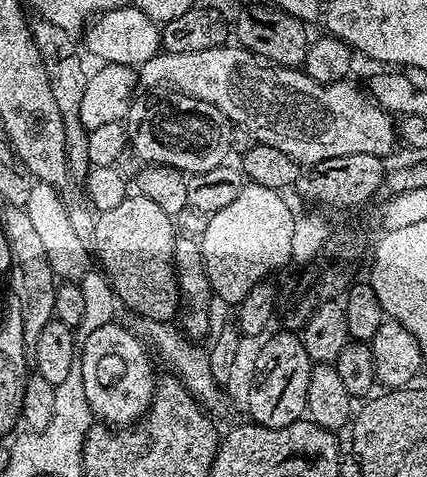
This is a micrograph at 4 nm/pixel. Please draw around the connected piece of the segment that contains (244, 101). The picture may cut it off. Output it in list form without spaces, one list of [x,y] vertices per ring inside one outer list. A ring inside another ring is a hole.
[[[221,46],[210,50],[194,50],[194,54],[174,54],[173,52],[162,50],[154,58],[150,58],[144,64],[139,65],[139,87],[141,89],[149,88],[152,92],[160,92],[156,94],[179,94],[181,96],[191,96],[193,100],[210,102],[210,106],[218,106],[218,110],[222,110],[222,114],[226,114],[233,125],[245,127],[252,135],[255,143],[275,146],[278,150],[282,150],[282,154],[290,154],[290,158],[294,158],[296,163],[301,166],[311,166],[322,162],[326,158],[346,158],[346,154],[374,154],[381,158],[388,158],[388,155],[392,152],[392,147],[398,144],[398,124],[394,119],[393,113],[377,106],[375,100],[368,95],[363,87],[355,88],[354,85],[348,84],[347,79],[342,79],[336,84],[320,84],[300,68],[287,68],[281,64],[271,64],[269,60],[263,60],[258,54],[254,54],[245,48],[239,46],[228,47]]]

